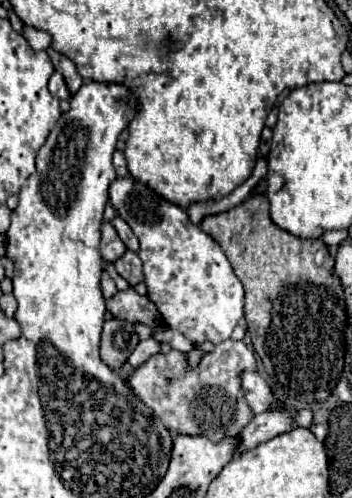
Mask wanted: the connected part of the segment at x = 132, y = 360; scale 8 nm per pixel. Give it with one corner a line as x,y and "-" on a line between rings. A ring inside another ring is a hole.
149,338
149,340
141,340
137,344
137,348
133,350
133,354
129,356
129,364
131,368
139,368
143,362
147,362
147,358
155,356
159,352
159,342
155,338

